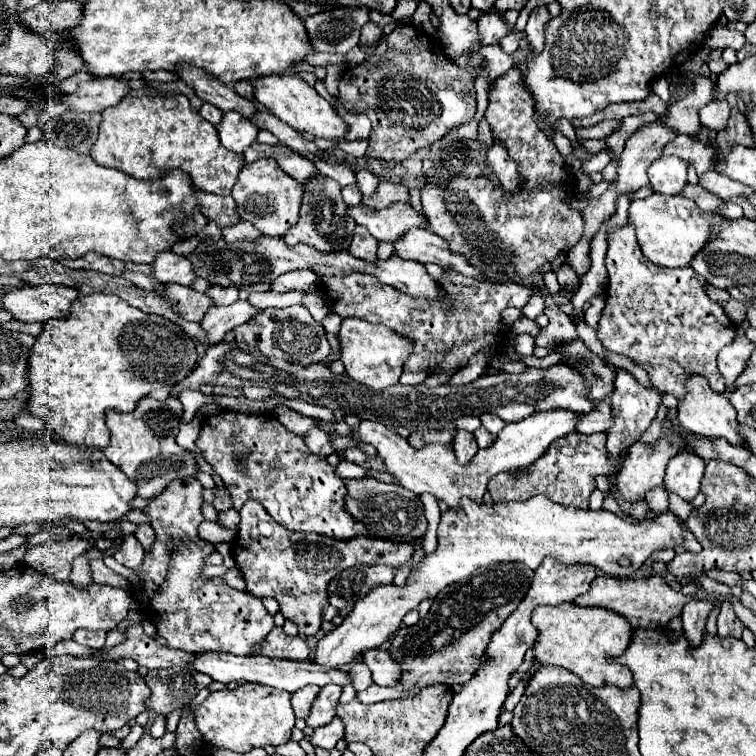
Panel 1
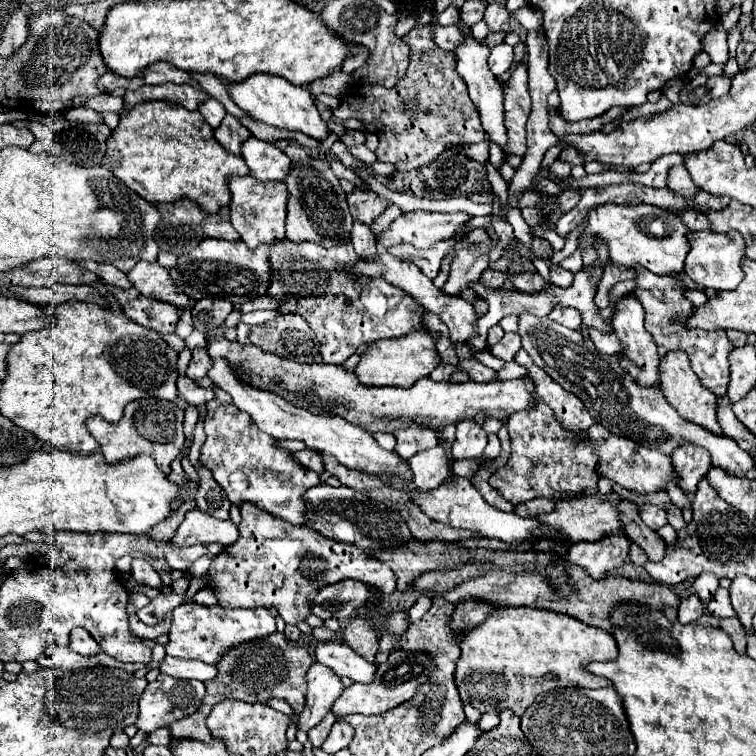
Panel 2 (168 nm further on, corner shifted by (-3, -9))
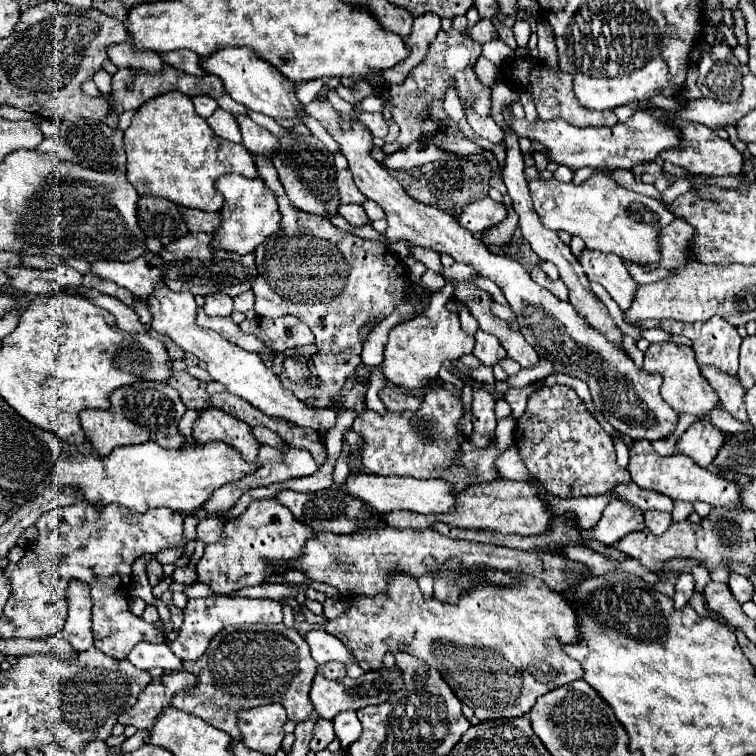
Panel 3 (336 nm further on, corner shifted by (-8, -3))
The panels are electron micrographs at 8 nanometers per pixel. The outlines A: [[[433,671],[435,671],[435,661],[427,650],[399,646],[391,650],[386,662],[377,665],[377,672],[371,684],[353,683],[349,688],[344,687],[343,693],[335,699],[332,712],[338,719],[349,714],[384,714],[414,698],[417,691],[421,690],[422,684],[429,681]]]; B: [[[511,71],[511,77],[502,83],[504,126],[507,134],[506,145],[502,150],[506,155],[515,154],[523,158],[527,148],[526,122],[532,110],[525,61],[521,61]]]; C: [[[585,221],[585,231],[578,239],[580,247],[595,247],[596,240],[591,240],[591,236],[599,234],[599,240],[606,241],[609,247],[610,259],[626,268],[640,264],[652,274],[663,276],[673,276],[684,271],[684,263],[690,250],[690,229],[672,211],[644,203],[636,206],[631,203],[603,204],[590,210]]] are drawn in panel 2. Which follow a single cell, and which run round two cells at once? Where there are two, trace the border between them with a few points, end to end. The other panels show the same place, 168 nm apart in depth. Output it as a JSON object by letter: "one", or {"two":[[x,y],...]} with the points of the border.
{"A":"one","B":"one","C":"one"}

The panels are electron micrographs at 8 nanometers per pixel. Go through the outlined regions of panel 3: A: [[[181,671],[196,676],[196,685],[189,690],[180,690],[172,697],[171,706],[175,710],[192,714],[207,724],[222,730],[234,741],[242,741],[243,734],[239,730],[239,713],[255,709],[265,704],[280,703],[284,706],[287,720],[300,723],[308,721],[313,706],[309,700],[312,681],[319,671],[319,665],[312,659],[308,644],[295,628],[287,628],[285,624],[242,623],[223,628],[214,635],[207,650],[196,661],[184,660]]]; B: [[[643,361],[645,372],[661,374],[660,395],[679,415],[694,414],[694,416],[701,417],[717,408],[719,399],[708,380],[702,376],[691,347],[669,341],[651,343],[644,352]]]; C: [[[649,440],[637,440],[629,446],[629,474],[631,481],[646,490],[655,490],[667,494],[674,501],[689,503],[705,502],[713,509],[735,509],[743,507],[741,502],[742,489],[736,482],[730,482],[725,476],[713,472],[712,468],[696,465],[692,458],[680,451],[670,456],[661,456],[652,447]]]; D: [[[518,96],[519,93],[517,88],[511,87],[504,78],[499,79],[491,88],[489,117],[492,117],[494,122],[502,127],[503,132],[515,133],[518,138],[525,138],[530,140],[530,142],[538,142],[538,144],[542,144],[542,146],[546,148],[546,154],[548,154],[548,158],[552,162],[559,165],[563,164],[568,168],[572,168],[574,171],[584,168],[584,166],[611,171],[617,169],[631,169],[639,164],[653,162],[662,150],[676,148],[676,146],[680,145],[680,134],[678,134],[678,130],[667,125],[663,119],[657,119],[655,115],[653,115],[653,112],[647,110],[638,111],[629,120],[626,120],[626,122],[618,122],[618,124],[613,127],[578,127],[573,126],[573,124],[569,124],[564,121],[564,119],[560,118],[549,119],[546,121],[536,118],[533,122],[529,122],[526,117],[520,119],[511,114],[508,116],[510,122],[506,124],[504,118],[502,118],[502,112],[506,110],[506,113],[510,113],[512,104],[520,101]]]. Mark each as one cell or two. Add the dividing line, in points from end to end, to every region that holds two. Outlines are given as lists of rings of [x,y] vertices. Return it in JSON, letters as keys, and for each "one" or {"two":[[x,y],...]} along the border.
{"A":"one","B":"one","C":"one","D":"one"}

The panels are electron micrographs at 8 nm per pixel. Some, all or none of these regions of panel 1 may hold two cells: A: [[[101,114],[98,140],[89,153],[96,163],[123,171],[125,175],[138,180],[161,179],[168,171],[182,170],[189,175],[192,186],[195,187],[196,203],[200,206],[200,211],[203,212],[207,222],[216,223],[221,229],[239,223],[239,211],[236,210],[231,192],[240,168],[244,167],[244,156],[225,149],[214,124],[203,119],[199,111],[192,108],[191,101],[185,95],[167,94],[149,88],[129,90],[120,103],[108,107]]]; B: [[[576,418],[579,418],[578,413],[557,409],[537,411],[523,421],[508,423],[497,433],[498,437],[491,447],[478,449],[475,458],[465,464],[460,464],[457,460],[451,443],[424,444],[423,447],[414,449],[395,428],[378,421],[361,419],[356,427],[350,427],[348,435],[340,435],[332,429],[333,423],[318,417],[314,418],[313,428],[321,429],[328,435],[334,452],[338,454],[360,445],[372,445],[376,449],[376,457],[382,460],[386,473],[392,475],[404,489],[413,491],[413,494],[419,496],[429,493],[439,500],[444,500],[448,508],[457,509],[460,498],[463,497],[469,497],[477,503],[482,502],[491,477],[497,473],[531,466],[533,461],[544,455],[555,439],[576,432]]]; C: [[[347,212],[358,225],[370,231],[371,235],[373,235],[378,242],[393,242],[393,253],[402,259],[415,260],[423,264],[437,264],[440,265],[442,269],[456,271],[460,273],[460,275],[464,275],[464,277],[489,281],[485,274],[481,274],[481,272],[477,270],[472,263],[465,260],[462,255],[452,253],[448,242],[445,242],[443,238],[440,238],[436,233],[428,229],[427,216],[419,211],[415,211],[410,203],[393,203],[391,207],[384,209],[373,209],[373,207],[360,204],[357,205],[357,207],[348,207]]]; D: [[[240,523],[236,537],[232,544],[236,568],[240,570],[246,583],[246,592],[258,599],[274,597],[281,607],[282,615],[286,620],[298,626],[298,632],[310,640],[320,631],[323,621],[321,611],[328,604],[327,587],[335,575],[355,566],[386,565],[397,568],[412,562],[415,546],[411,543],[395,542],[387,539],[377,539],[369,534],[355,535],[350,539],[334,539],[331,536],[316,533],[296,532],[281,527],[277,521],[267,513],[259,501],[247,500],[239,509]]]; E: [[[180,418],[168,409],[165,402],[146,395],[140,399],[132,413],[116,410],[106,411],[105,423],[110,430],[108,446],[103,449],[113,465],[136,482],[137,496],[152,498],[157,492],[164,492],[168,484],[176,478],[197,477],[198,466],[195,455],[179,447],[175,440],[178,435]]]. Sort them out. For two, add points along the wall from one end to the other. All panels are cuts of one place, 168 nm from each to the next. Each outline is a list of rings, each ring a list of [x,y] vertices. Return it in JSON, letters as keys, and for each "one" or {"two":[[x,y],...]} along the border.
{"A":{"two":[[195,190],[213,193],[230,195]]},"B":"one","C":{"two":[[427,228],[412,227],[393,242]]},"D":"one","E":"one"}

